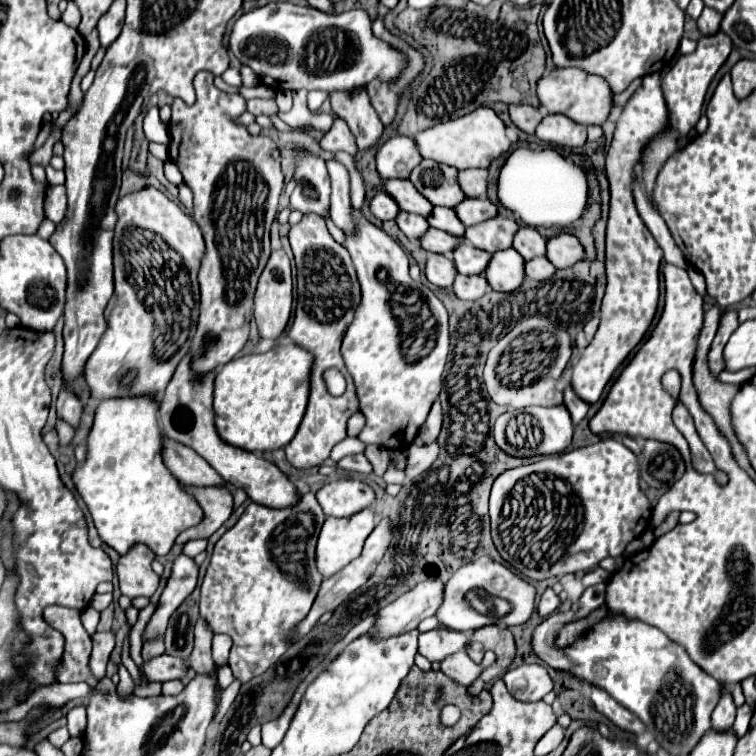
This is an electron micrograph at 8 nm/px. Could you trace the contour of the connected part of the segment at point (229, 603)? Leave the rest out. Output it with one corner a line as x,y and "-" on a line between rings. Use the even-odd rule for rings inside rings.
301,494
299,502
289,508
267,508
261,504
249,504
237,524
227,530
213,548
211,562
201,584
201,618
205,618
213,632
223,632
231,636
233,646
229,654
229,666
233,676
247,682
263,674
271,664
275,664
287,650
285,636
291,634
293,626
307,616
315,600
321,576
313,568
315,542
319,530
325,522
325,514
315,498
315,494

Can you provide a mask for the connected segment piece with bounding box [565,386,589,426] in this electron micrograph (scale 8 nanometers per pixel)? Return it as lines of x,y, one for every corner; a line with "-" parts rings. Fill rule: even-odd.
567,386
567,388
565,388
565,408
567,408
569,414
571,414
573,424
577,426
577,424
587,416
587,408
589,408
589,404
585,404
581,398
577,398
575,392

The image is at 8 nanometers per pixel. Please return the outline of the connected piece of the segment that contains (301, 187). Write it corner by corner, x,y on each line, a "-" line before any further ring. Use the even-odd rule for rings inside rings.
295,148
291,158
295,164
293,178
297,180
291,194
291,208
301,212
317,212
323,216
323,212
329,208
331,192
325,160
307,148

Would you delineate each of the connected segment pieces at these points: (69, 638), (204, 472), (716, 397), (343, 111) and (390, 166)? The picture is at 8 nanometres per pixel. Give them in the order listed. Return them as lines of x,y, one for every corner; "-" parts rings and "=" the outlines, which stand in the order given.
47,606
43,616
51,626
55,626
55,630
59,630
65,636
65,654
61,666
57,668
57,680
61,684
67,682
87,682
89,686
97,684
97,680
89,674
87,668
91,654
91,638
79,620
79,612
63,606
=
165,438
165,448
167,460
165,466
181,478
183,486
193,486
193,488
205,488
205,486
225,486
225,480
209,466
209,462
201,460
197,452
191,448
185,448
183,444
177,444
173,440
=
711,308
705,312
705,322
701,330
701,340
697,344
697,360
693,364
693,378
695,378
695,388
699,394
699,400
703,408
713,416
715,424
725,432
725,436
731,442
731,430
733,430
733,416
731,416
731,402
741,388
739,384
725,384
719,382
713,372
709,370
709,346
717,334
719,328
719,312
=
365,88
361,92
333,92
329,98
333,112
349,124
359,150
369,150
381,140
385,128
377,120
=
409,136
389,138
377,152
377,170
385,180
409,178
415,166
419,166
423,156
419,154
417,142

